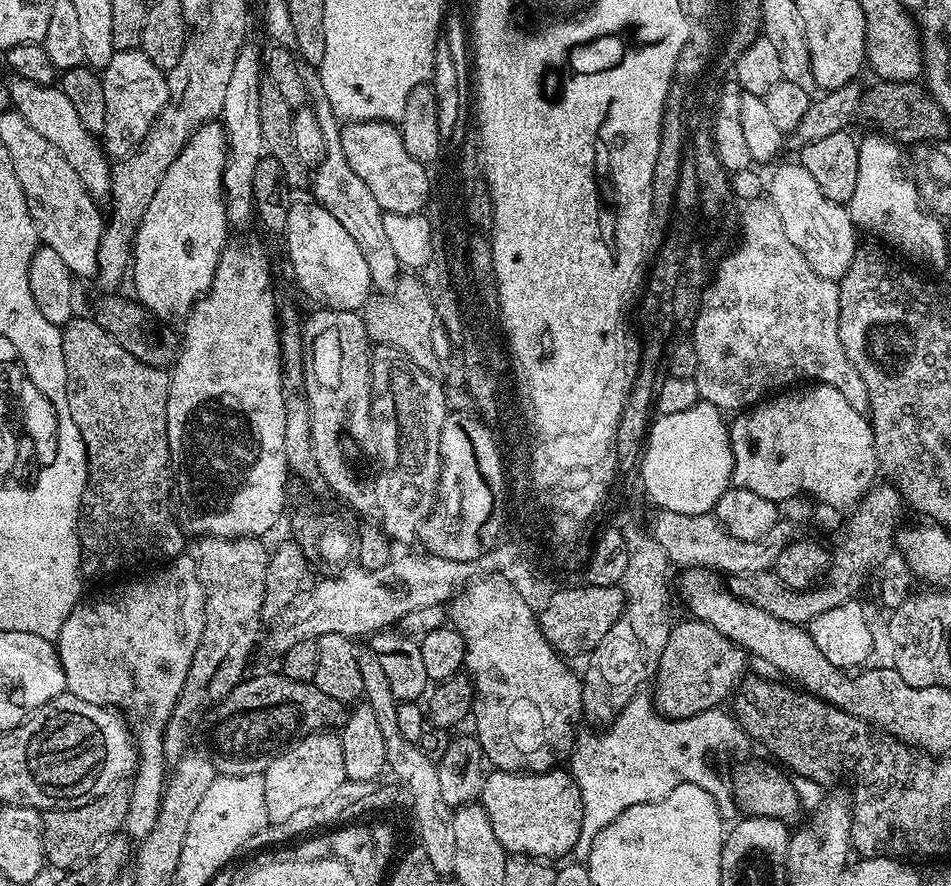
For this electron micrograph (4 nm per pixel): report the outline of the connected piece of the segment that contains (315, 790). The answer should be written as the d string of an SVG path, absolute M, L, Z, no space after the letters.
M335 731L312 732L276 753L262 773L266 786L266 814L271 822L285 822L306 806L319 806L348 779L342 758L342 742Z

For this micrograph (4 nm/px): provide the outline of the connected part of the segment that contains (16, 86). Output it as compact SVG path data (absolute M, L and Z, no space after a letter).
M12 78L9 79L8 85L14 111L22 114L22 118L26 118L26 122L30 122L30 126L34 126L34 130L38 130L38 134L42 134L42 138L46 138L46 142L50 142L50 146L54 146L58 154L62 154L62 158L70 162L70 166L74 166L74 174L82 178L82 186L86 186L93 200L103 201L103 196L105 199L112 191L110 157L105 152L103 143L82 126L70 98L62 94L59 86L51 84Z

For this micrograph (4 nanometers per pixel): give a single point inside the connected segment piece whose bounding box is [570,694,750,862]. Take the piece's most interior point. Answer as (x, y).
(642, 755)

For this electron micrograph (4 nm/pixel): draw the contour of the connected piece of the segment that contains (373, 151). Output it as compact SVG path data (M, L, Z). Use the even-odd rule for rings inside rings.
M387 120L348 122L340 129L340 141L346 162L350 162L350 170L366 182L366 190L374 194L378 206L385 212L414 216L427 205L431 194L429 169L406 154L406 146L395 123Z

